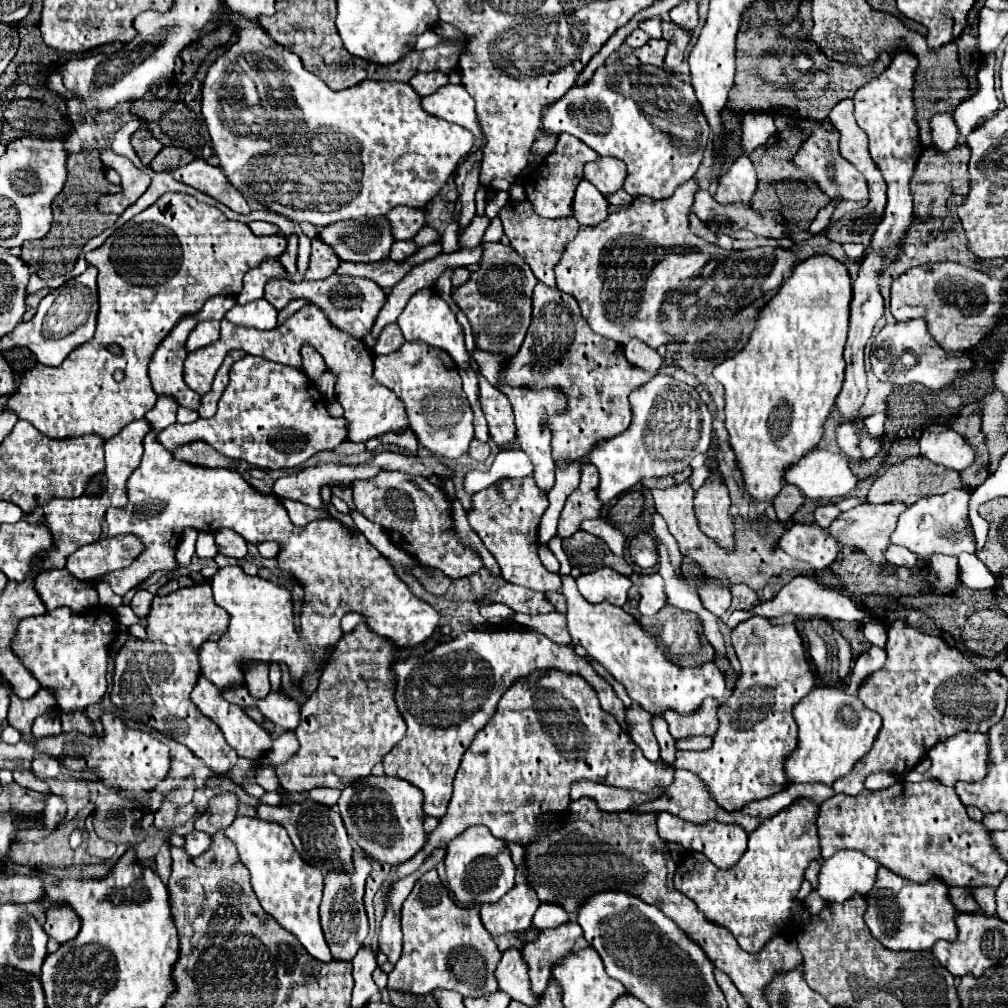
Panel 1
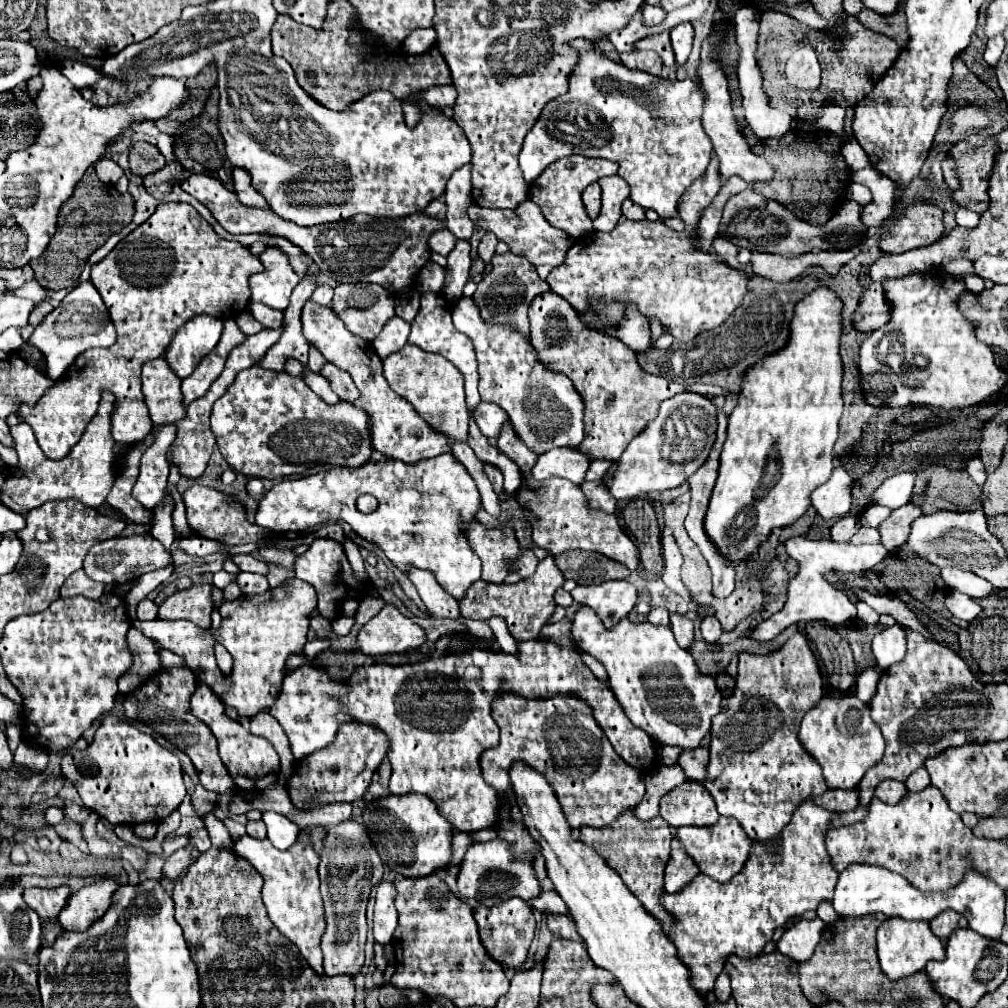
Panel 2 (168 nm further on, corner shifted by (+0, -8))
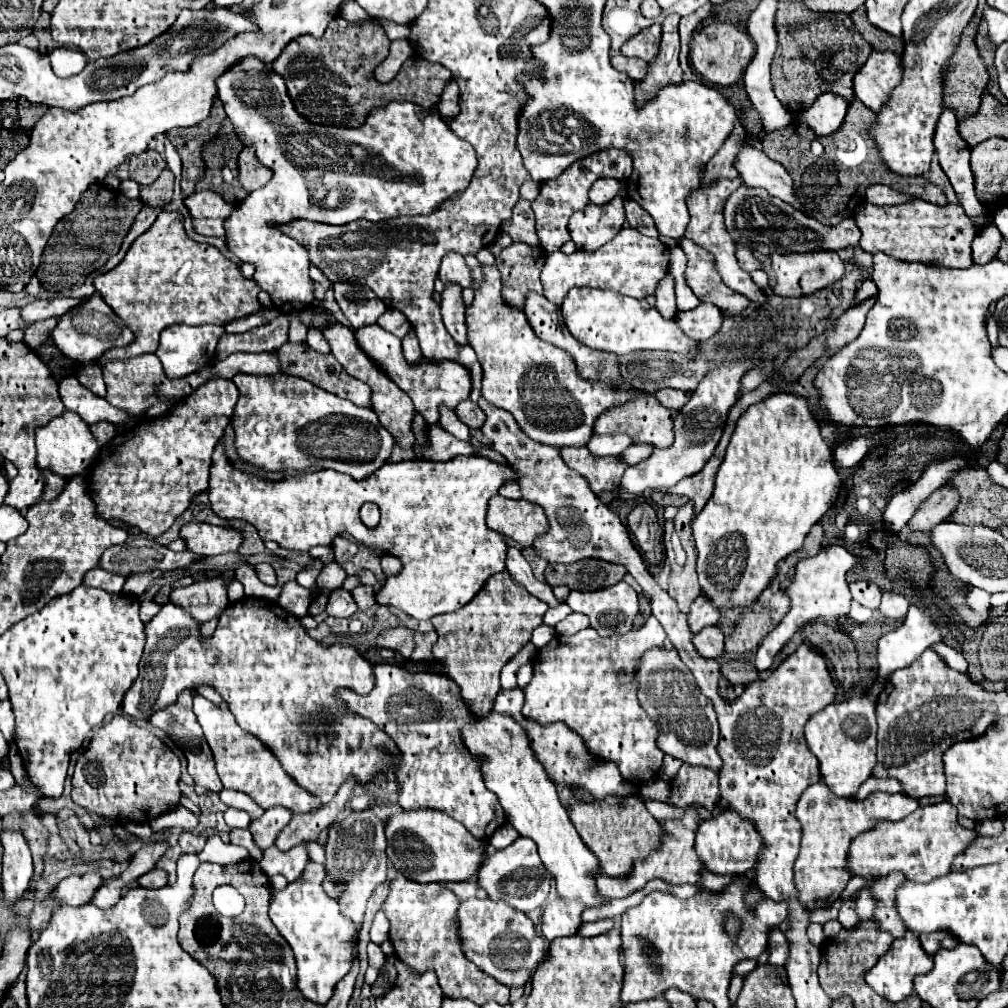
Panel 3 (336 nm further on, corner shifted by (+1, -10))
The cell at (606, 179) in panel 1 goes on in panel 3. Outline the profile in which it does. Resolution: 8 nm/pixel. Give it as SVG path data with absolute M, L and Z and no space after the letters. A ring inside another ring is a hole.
M618 195L618 199L612 199L602 207L590 203L582 213L574 213L570 217L568 231L576 249L594 253L616 235L624 223L622 203L624 197Z

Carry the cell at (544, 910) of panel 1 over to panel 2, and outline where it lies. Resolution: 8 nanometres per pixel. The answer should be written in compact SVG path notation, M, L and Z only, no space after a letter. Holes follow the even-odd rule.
M547 915L547 927L551 929L551 933L555 937L569 939L569 941L579 941L579 935L575 931L575 923L567 915Z

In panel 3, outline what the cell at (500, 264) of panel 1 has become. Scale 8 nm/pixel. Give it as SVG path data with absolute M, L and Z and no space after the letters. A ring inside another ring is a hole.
M512 243L496 255L496 267L502 273L502 295L510 305L522 307L526 291L542 295L540 271L544 261L546 251L526 243Z

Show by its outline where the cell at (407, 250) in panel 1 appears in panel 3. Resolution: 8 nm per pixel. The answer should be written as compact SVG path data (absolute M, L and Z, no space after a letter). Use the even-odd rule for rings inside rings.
M413 329L404 337L404 339L402 339L402 350L403 355L409 364L418 363L424 359Z

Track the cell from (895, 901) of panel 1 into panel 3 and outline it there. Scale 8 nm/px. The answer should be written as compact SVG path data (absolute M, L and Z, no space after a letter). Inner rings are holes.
M908 931L902 939L896 939L890 947L890 951L886 955L882 955L878 959L878 963L866 973L866 983L880 995L884 997L886 1001L890 1003L898 1003L898 1001L904 1001L910 993L912 993L912 979L916 975L924 975L928 973L932 967L932 957L926 955L918 943L918 937Z

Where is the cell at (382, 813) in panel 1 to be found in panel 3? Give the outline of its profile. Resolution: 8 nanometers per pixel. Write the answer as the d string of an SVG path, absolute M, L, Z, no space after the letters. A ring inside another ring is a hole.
M400 811L386 823L388 859L398 873L416 883L472 881L484 863L488 841L472 837L462 823L438 811Z

